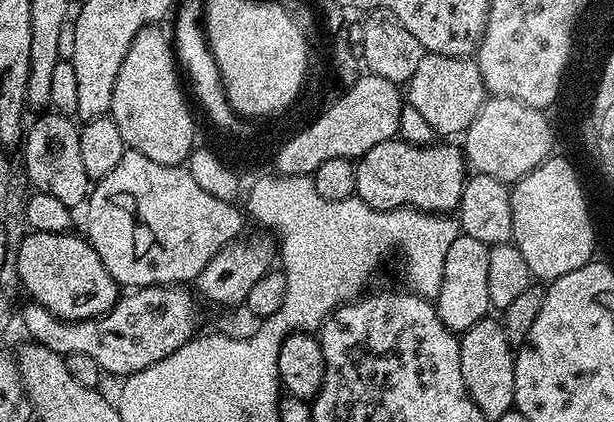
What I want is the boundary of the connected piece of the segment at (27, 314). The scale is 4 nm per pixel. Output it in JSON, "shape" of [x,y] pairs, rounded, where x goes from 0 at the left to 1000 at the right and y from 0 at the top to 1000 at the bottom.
{"shape":[[[244,675],[235,685],[215,685],[202,692],[194,713],[174,742],[155,751],[150,761],[101,761],[93,746],[81,742],[73,727],[62,718],[44,718],[37,732],[37,770],[52,810],[59,818],[80,822],[80,832],[107,841],[124,836],[125,841],[147,841],[163,870],[169,886],[181,884],[189,898],[199,898],[230,879],[236,870],[249,870],[262,851],[282,841],[288,822],[295,822],[313,799],[319,796],[324,770],[324,723],[319,697],[309,682],[298,675]]]}

